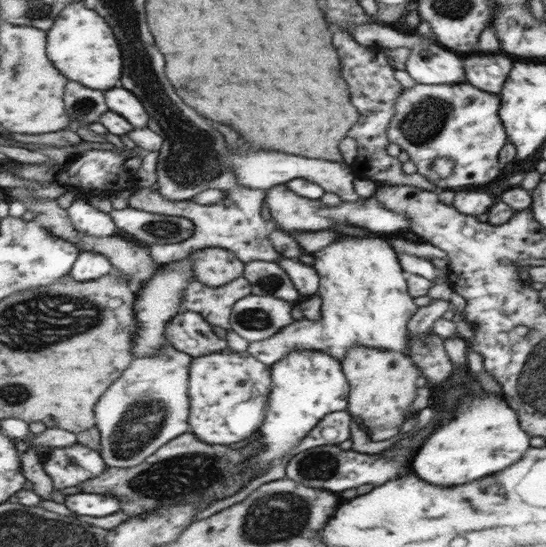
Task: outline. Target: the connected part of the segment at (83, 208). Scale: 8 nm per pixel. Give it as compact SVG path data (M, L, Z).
M76 198L72 206L68 208L68 214L74 221L74 227L81 233L94 237L100 236L100 238L118 234L118 226L110 213L101 212L84 199Z

